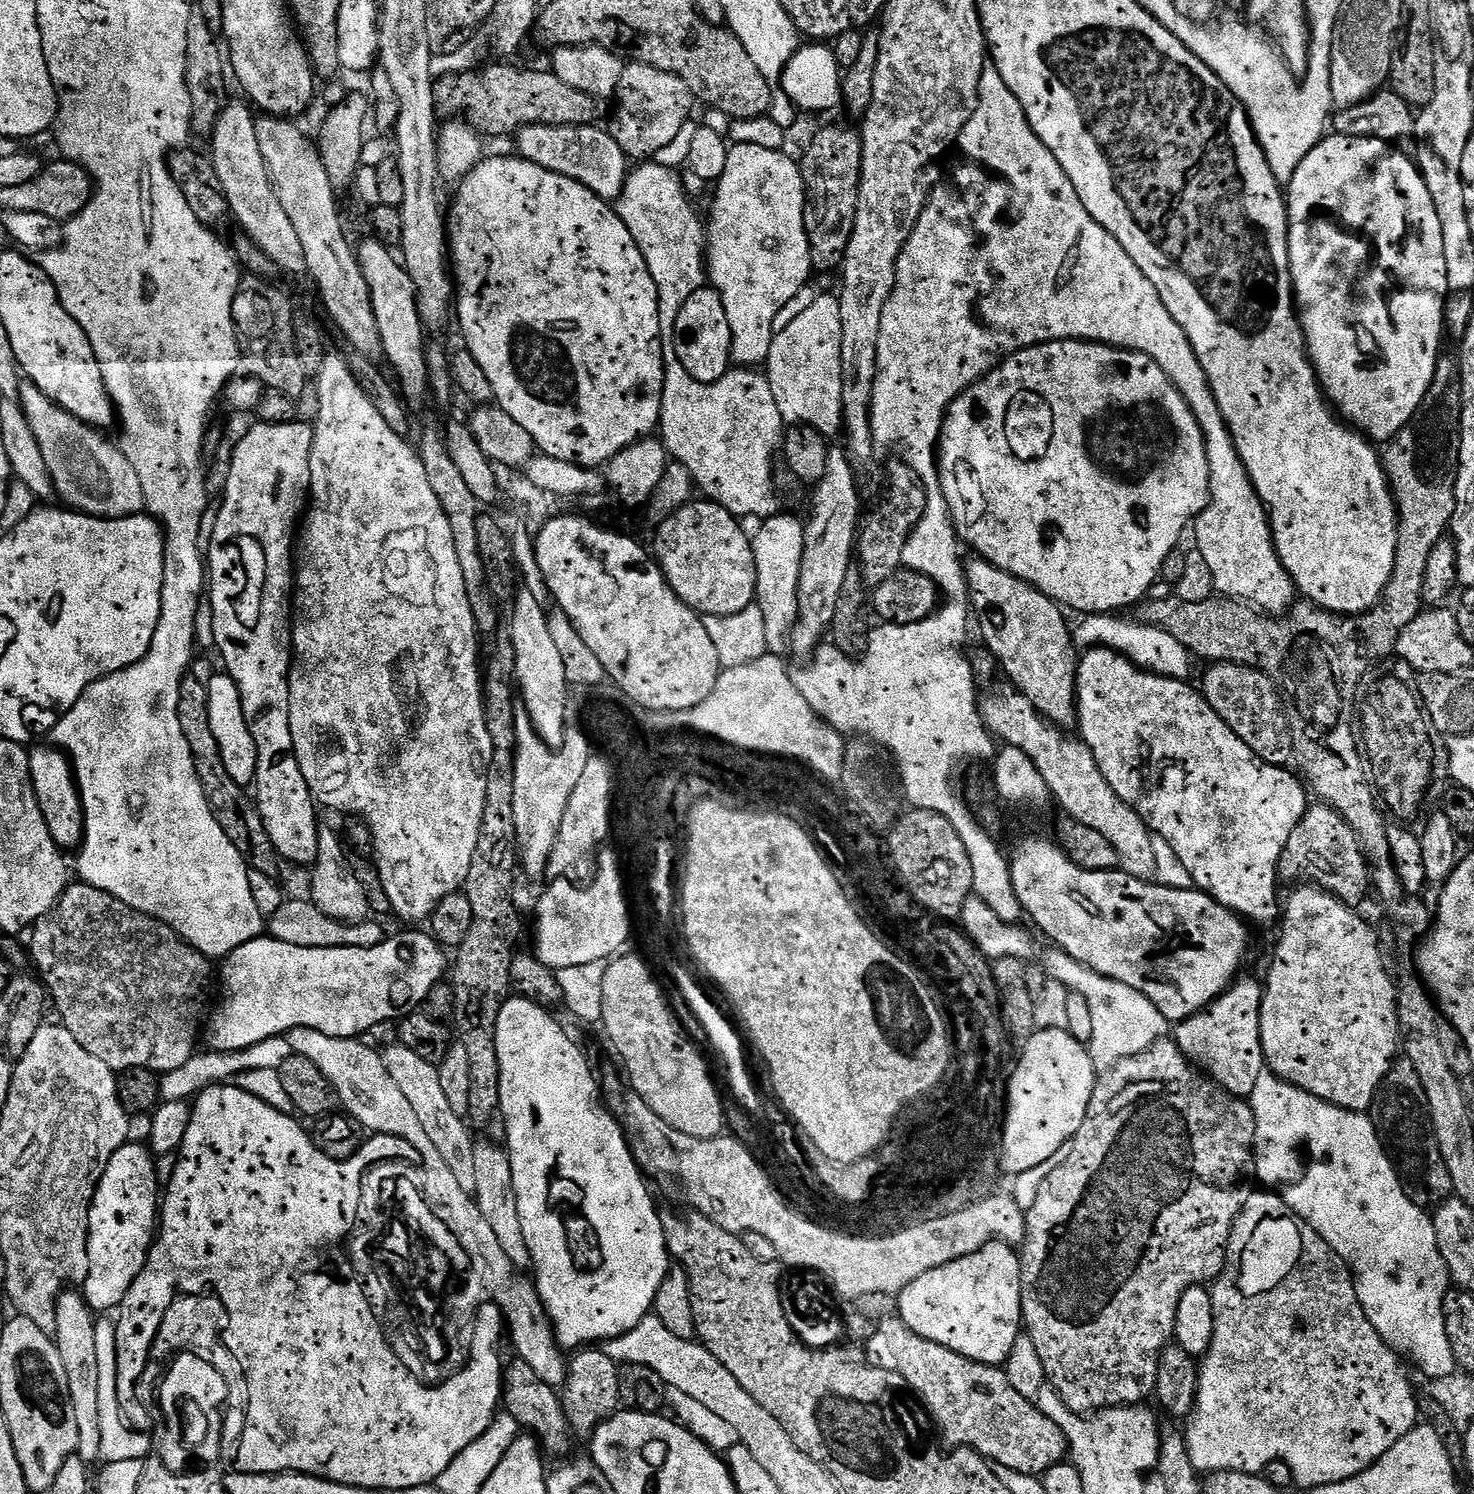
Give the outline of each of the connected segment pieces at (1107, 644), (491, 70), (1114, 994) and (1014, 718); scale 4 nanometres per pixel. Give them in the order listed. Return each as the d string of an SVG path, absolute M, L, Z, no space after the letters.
M1088 614L1083 617L1080 625L1075 625L1074 639L1077 649L1087 650L1089 648L1109 648L1119 652L1146 672L1153 672L1156 676L1165 676L1171 680L1191 681L1192 664L1194 657L1186 650L1186 646L1173 642L1170 634L1159 631L1149 624L1141 624L1135 619L1119 620L1116 614Z
M502 62L506 64L492 64L489 68L481 67L479 70L473 70L469 72L454 73L449 76L443 76L437 79L434 84L434 91L436 94L436 107L441 113L444 112L448 115L448 118L460 118L463 112L468 112L466 116L467 123L471 124L477 132L483 134L485 137L511 137L513 134L520 131L521 128L528 128L532 124L541 124L542 126L550 126L551 128L582 128L585 126L592 126L597 123L596 115L599 114L601 105L598 103L596 97L588 94L582 94L580 90L573 90L570 86L566 86L564 82L550 70L544 70L544 72L535 72L532 68L515 68L512 62Z
M1052 950L1052 953L1045 958L1044 968L1049 972L1047 975L1051 979L1064 983L1069 992L1077 992L1086 998L1088 1006L1090 1006L1091 1021L1094 1024L1093 1038L1086 1044L1086 1047L1097 1073L1108 1071L1122 1057L1138 1054L1149 1048L1154 1042L1165 1039L1169 1035L1170 1021L1158 1010L1158 1006L1154 1006L1154 1002L1150 1002L1150 998L1146 998L1138 990L1090 970L1081 960L1070 958L1070 954L1059 950Z
M1003 682L988 697L979 701L980 717L984 726L997 741L1009 748L1022 750L1022 754L1030 754L1034 766L1038 766L1038 774L1046 778L1049 793L1065 808L1067 815L1073 820L1082 822L1082 826L1090 826L1090 830L1098 830L1106 842L1118 850L1120 868L1139 880L1149 882L1157 879L1156 871L1160 868L1160 860L1156 857L1156 844L1151 832L1139 816L1106 782L1102 770L1098 770L1098 762L1094 762L1094 754L1086 747L1084 741L1075 735L1066 734L1065 729L1052 724L1040 713L1011 683Z

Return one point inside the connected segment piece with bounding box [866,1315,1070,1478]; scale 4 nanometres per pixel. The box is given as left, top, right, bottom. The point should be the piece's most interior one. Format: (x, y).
(973, 1405)

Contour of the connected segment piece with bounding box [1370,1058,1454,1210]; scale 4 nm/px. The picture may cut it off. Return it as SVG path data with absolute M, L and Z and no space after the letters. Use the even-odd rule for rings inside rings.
M1407 1058L1397 1059L1380 1083L1376 1097L1372 1099L1370 1115L1410 1202L1432 1210L1437 1204L1453 1199L1450 1170L1446 1170L1442 1150L1438 1150L1436 1135L1432 1132L1426 1090L1422 1090L1422 1078L1418 1078L1418 1070L1414 1070Z

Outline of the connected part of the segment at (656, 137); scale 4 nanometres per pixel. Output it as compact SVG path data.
M635 62L625 63L622 78L614 97L616 117L612 120L612 137L622 146L624 155L636 162L644 162L667 146L678 135L684 123L693 115L692 91L673 72L658 70Z

